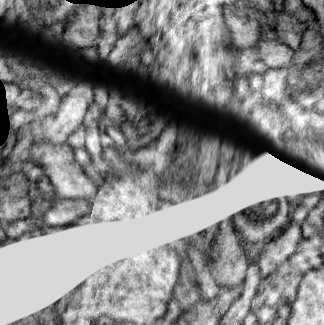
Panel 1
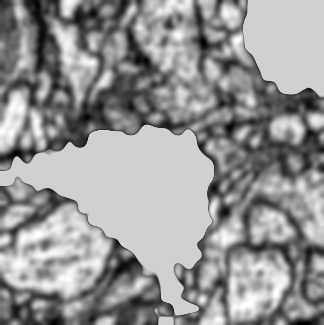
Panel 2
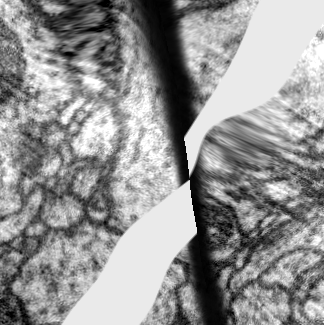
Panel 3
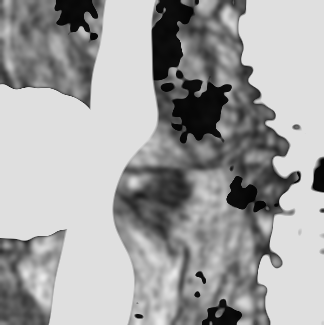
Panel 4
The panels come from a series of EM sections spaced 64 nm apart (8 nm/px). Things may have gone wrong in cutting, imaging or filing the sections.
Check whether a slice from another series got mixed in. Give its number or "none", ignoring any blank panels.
none

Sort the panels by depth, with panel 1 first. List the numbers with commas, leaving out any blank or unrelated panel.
1, 2, 4, 3

